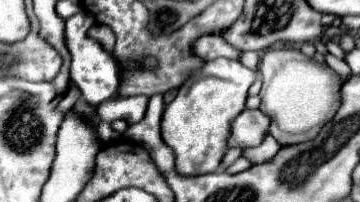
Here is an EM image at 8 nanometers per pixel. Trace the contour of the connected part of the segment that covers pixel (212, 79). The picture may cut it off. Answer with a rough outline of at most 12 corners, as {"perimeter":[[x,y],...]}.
{"perimeter":[[216,58],[162,114],[176,170],[218,170],[256,72]]}

